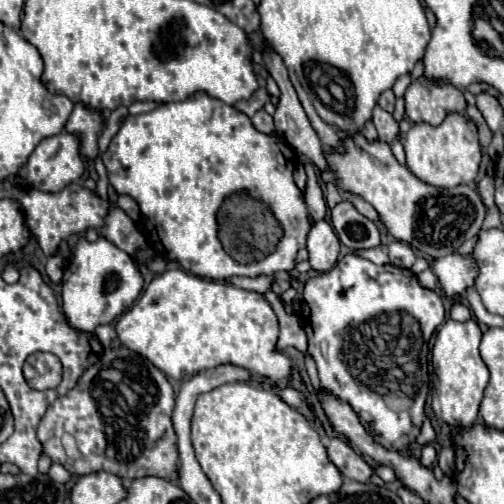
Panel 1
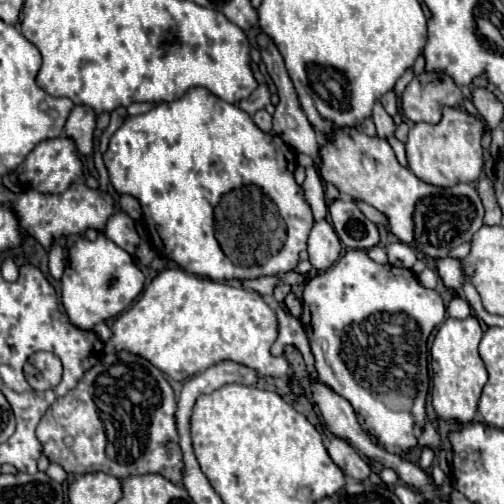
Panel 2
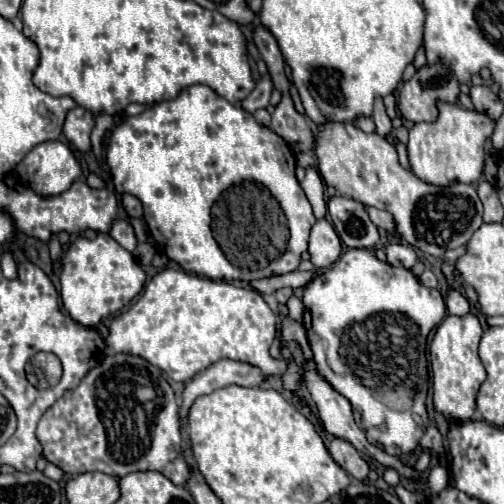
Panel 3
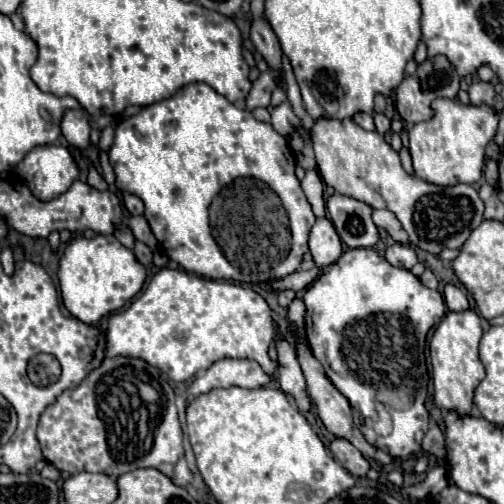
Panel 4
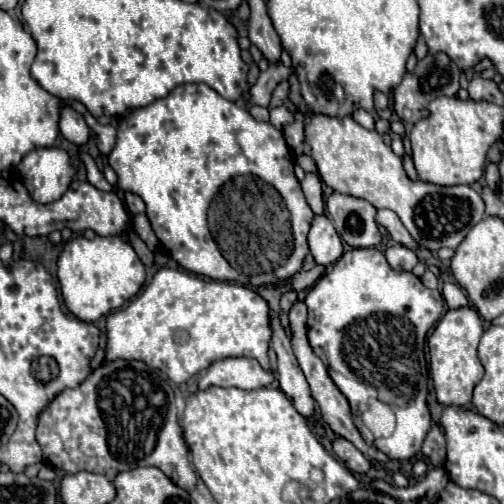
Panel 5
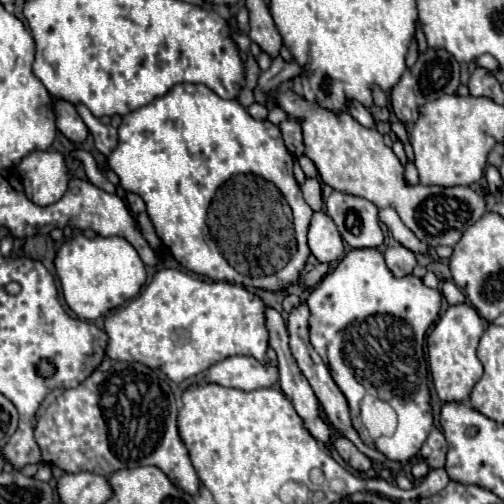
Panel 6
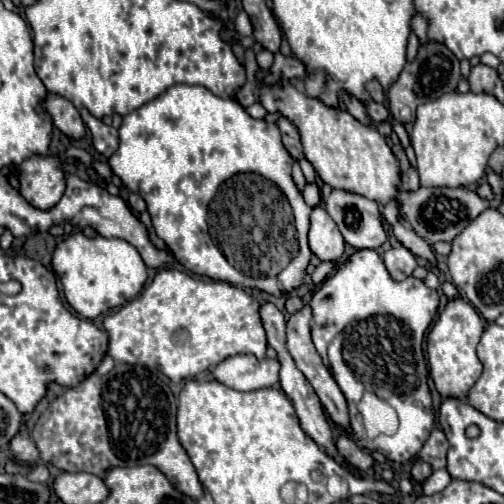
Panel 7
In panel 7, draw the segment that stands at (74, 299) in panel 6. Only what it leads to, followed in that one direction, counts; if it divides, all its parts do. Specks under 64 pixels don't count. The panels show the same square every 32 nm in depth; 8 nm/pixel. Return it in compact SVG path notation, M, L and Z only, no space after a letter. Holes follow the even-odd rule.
M82 232L65 236L54 250L52 266L62 282L68 304L86 320L94 320L100 314L132 300L146 282L146 266L138 250L120 238L100 235L88 238Z

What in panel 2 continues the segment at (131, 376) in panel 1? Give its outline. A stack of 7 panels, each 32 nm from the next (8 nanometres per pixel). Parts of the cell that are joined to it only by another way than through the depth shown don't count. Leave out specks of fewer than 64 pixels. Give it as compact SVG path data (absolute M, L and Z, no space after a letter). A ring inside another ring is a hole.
M116 350L106 354L96 366L92 366L66 396L60 396L42 416L36 436L44 448L44 454L50 462L60 464L68 474L88 474L88 472L108 472L120 480L142 474L160 474L174 484L182 480L182 456L178 448L178 432L174 424L176 398L174 390L164 378L164 374L152 366L142 356L136 356L128 350ZM62 438L74 438L74 452L70 452Z

